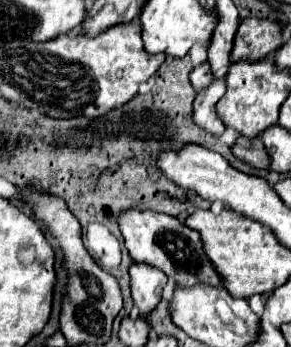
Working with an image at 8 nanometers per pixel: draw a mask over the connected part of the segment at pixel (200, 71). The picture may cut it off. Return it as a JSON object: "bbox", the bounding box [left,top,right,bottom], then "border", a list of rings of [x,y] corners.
{"bbox":[189,62,213,92],"border":[[[205,62],[205,64],[199,64],[199,66],[195,66],[189,75],[190,82],[197,90],[197,92],[201,92],[203,88],[207,88],[209,84],[211,84],[211,78],[213,74],[211,74],[211,66],[209,66],[209,62]]]}

